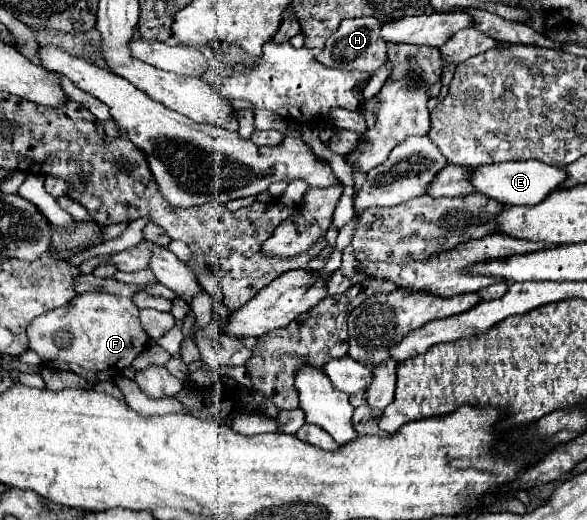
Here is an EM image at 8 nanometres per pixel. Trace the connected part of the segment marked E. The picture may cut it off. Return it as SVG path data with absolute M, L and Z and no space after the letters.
M524 160L524 162L506 162L506 164L482 164L478 168L470 168L468 180L476 192L500 200L502 204L532 206L542 202L550 192L554 192L558 184L566 180L566 172L538 160Z

